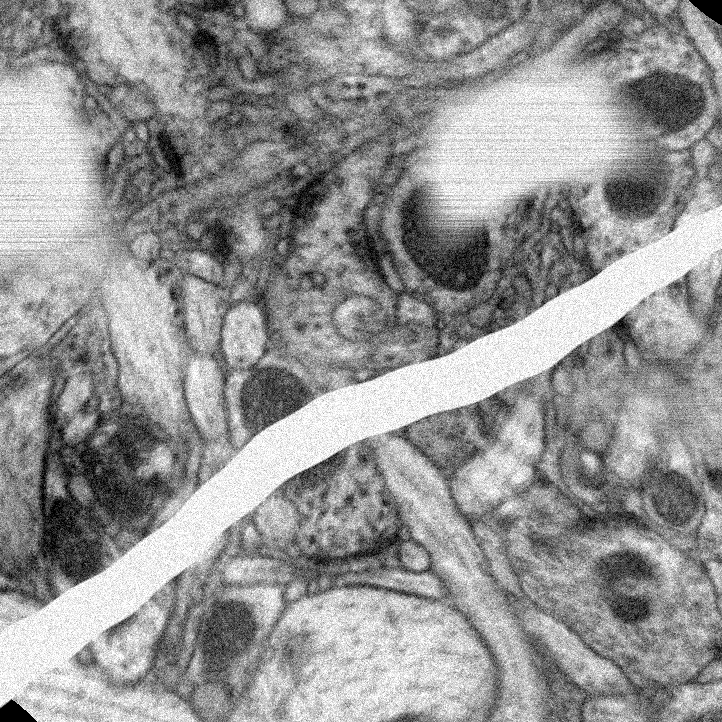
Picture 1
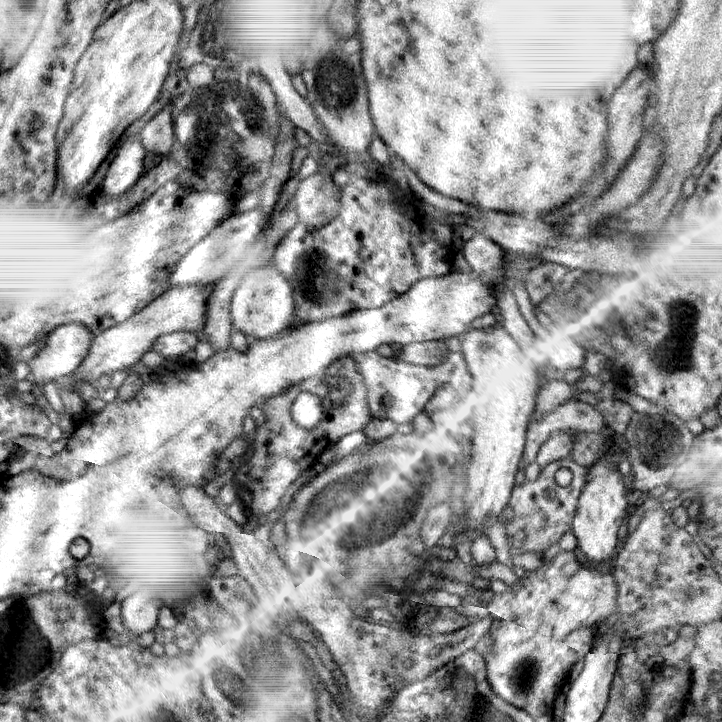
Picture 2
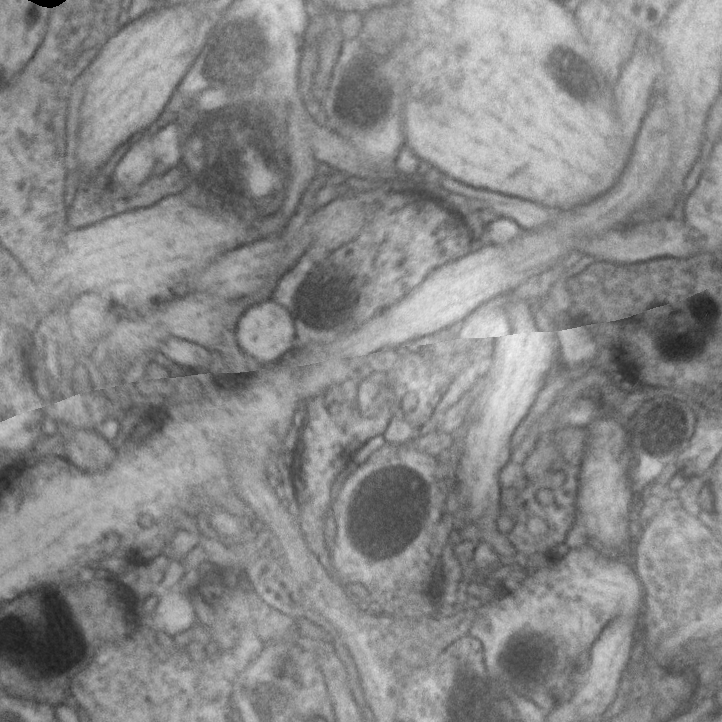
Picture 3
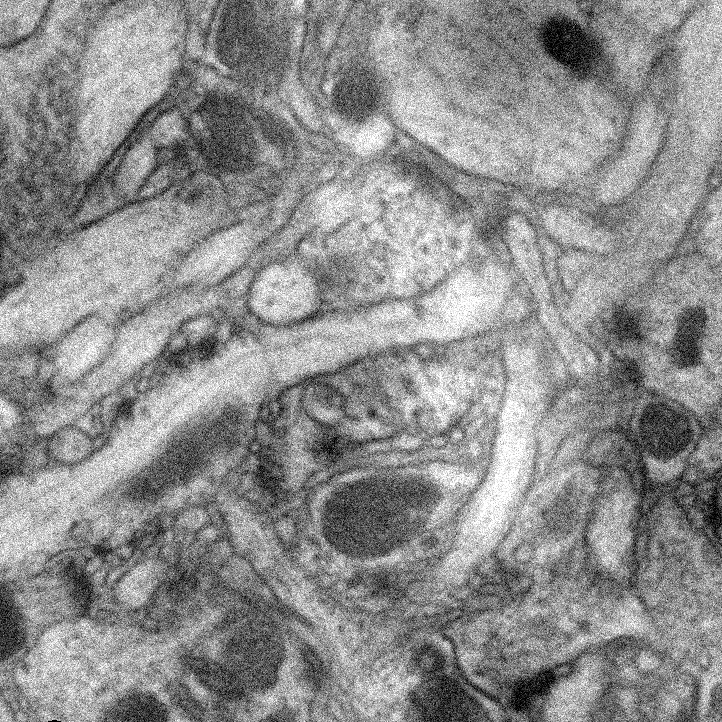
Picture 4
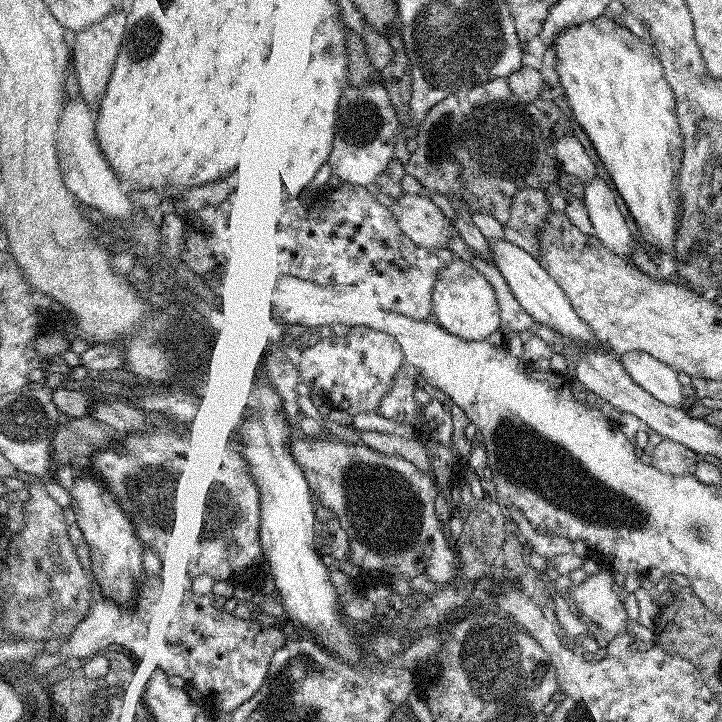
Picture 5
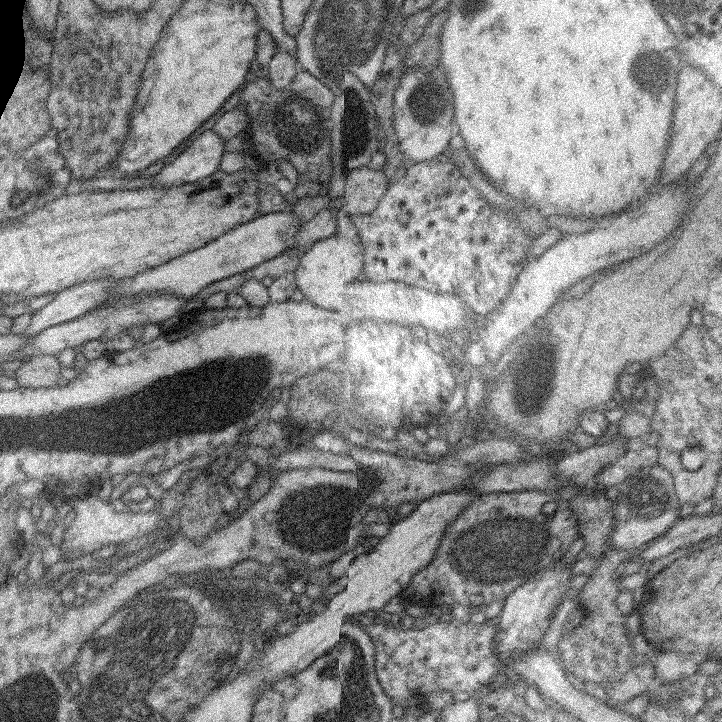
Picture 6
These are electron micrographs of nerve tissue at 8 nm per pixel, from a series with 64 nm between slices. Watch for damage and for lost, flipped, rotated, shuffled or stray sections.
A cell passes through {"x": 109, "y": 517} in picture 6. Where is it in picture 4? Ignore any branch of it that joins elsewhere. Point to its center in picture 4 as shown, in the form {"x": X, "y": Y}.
{"x": 136, "y": 589}

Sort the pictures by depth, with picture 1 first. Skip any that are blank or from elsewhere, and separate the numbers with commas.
1, 3, 2, 4, 5, 6

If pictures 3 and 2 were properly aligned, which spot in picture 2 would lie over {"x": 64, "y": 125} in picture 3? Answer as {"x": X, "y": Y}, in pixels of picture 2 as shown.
{"x": 61, "y": 120}

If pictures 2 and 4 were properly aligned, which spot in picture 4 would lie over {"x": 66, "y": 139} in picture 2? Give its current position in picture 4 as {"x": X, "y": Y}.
{"x": 85, "y": 113}

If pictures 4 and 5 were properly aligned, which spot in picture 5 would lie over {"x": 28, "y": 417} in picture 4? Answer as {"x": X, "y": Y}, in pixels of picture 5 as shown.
{"x": 712, "y": 431}

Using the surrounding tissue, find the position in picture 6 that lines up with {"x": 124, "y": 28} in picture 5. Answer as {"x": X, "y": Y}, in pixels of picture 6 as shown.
{"x": 684, "y": 69}

